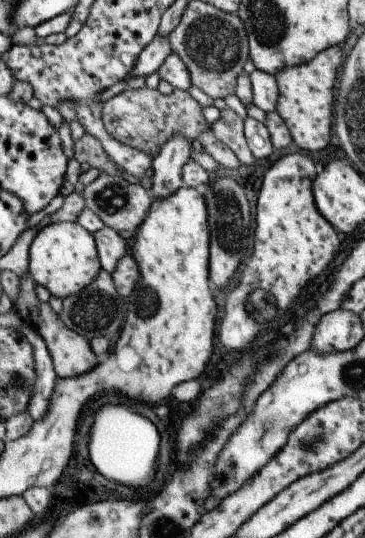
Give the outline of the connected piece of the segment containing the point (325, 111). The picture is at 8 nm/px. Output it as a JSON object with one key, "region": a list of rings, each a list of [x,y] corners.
{"region":[[[331,46],[325,48],[322,52],[319,52],[312,60],[296,65],[295,67],[284,67],[281,71],[278,71],[274,75],[275,83],[278,89],[277,103],[275,104],[275,111],[278,116],[284,121],[291,139],[294,144],[305,150],[306,152],[318,152],[322,150],[326,144],[330,144],[330,138],[332,138],[333,130],[333,102],[332,86],[335,86],[336,72],[338,68],[342,66],[342,52],[338,46]]]}

